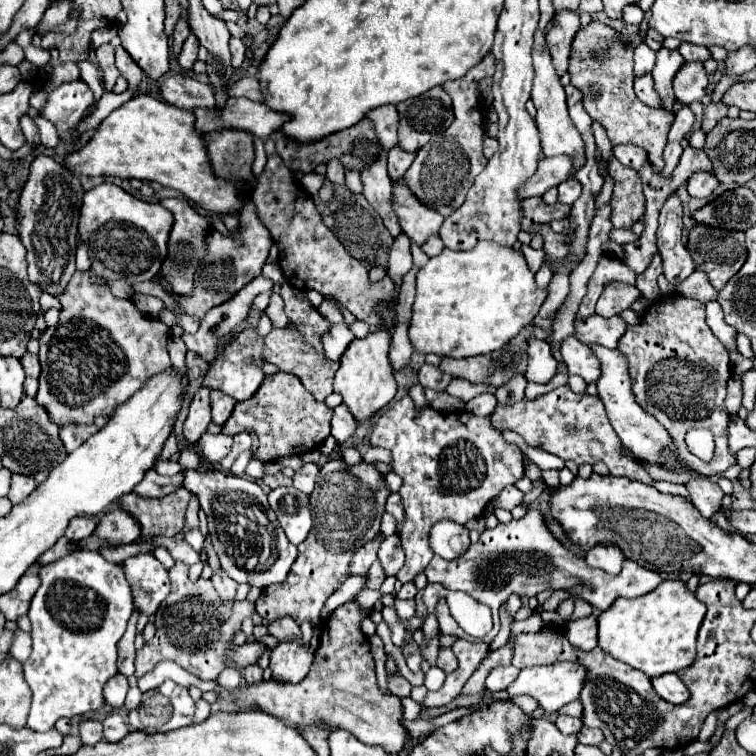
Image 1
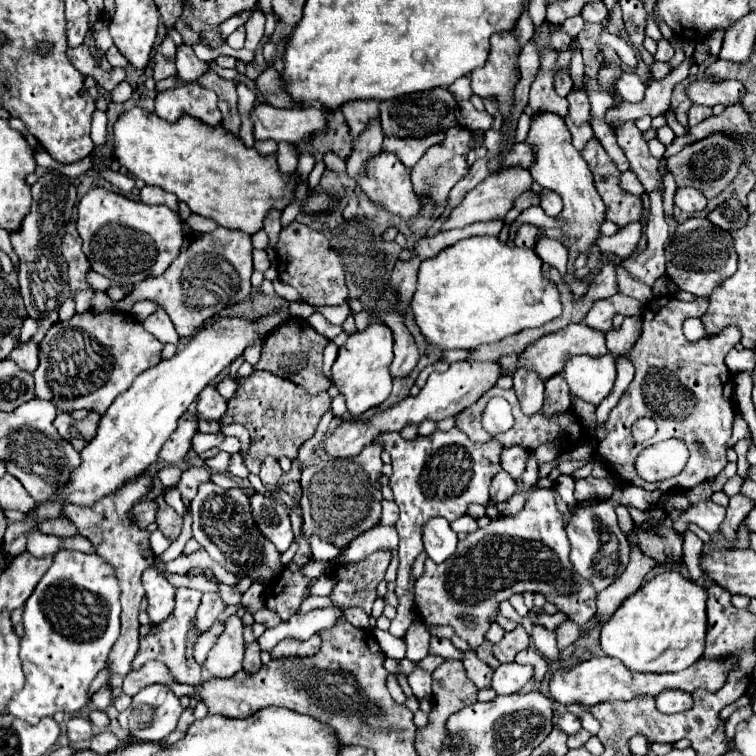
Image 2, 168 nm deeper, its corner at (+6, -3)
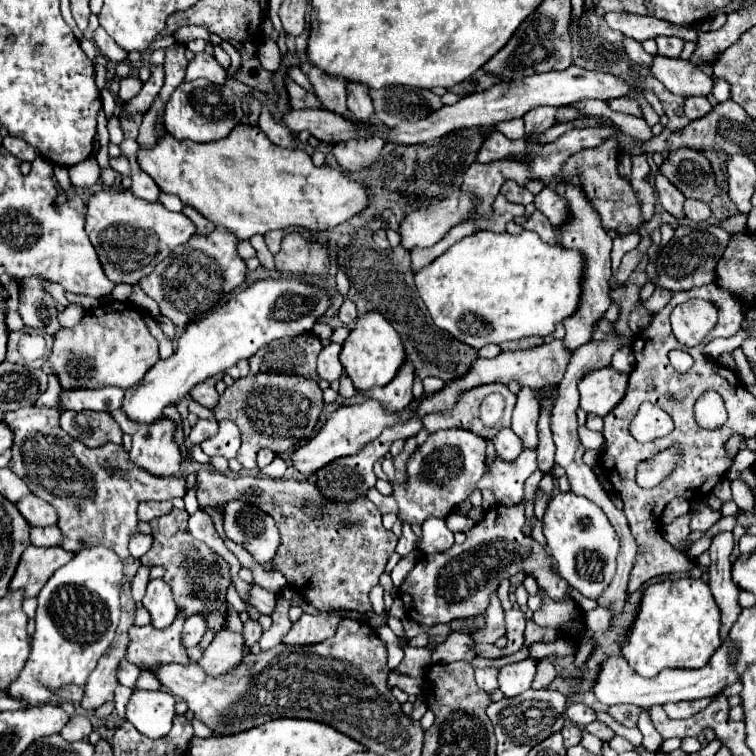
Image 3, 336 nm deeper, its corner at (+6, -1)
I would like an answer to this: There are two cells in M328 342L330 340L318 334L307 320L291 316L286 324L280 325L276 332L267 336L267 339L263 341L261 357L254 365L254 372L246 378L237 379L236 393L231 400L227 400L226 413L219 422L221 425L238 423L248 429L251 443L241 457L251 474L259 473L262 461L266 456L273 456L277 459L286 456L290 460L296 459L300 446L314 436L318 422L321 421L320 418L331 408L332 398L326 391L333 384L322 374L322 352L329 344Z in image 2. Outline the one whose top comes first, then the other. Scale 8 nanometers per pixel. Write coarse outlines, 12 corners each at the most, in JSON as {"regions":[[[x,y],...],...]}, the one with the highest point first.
{"regions":[[[298,316],[267,336],[254,371],[291,380],[310,394],[330,340]],[[254,371],[237,379],[221,425],[248,429],[241,457],[296,459],[331,408],[328,392]]]}

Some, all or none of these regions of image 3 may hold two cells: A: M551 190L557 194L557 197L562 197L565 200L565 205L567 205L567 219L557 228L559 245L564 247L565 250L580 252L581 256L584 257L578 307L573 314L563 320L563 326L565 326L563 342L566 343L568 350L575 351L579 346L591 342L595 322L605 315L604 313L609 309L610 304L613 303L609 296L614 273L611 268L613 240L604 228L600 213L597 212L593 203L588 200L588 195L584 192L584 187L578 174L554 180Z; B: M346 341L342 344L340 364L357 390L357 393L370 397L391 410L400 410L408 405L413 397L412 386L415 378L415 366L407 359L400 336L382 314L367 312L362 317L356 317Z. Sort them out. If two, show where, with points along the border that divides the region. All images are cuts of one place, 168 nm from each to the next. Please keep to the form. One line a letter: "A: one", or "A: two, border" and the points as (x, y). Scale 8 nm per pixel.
A: one
B: two, border (406, 358), (388, 383), (383, 386), (375, 386), (364, 395)

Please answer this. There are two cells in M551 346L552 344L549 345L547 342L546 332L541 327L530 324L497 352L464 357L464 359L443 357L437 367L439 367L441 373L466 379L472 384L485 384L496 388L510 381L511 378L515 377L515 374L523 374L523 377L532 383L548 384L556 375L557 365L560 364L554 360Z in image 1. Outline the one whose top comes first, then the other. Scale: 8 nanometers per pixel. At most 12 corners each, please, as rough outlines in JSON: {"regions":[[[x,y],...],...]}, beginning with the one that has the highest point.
{"regions":[[[530,324],[497,352],[437,365],[447,373],[498,388],[527,371],[527,341],[547,340]],[[530,337],[527,371],[532,383],[547,383],[557,373],[551,345]]]}

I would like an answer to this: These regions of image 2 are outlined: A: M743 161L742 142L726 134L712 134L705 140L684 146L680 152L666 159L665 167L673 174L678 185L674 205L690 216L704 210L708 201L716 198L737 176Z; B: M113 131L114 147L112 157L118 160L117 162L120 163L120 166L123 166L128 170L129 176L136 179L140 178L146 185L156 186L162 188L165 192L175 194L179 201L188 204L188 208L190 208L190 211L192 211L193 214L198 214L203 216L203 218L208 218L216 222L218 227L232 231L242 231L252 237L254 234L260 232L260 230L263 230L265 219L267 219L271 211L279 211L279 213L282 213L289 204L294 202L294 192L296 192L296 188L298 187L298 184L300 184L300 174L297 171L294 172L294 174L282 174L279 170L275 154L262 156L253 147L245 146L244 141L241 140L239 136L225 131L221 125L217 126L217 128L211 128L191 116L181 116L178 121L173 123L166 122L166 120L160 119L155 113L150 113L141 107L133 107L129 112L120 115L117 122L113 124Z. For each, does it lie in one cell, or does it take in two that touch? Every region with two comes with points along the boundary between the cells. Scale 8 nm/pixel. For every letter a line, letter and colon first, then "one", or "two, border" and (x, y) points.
A: two, border (678, 188), (693, 187), (708, 200)
B: one

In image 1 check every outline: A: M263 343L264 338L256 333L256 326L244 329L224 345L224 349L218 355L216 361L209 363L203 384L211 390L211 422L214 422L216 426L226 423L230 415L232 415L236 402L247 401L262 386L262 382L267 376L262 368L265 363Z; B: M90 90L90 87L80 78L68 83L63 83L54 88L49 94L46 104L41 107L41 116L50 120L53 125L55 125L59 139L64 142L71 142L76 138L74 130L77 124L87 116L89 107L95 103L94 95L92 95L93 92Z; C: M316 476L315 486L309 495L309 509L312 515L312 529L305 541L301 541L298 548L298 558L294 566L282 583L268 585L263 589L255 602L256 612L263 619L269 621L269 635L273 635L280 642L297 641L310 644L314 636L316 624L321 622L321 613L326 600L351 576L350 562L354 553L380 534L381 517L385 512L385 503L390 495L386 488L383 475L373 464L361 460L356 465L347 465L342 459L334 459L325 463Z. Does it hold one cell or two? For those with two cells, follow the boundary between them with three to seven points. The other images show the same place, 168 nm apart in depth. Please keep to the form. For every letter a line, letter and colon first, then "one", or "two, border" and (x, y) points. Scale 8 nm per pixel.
A: two, border (211, 390), (219, 389), (226, 392), (236, 401)
B: one
C: two, border (270, 622), (282, 616), (289, 616), (298, 626), (303, 642)

